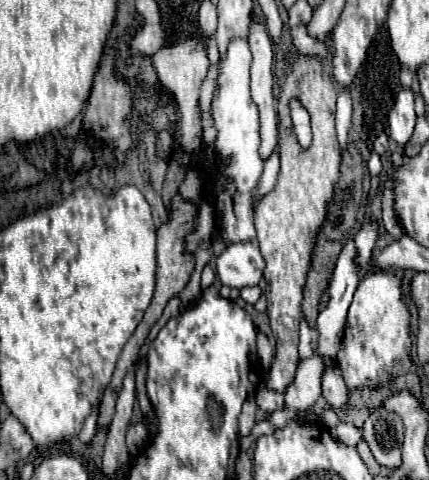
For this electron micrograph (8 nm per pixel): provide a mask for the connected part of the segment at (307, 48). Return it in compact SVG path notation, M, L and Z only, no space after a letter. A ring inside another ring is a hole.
M298 25L290 31L292 35L292 47L298 55L314 55L320 59L327 58L329 51L326 51L326 45L314 37L310 37L306 25Z

